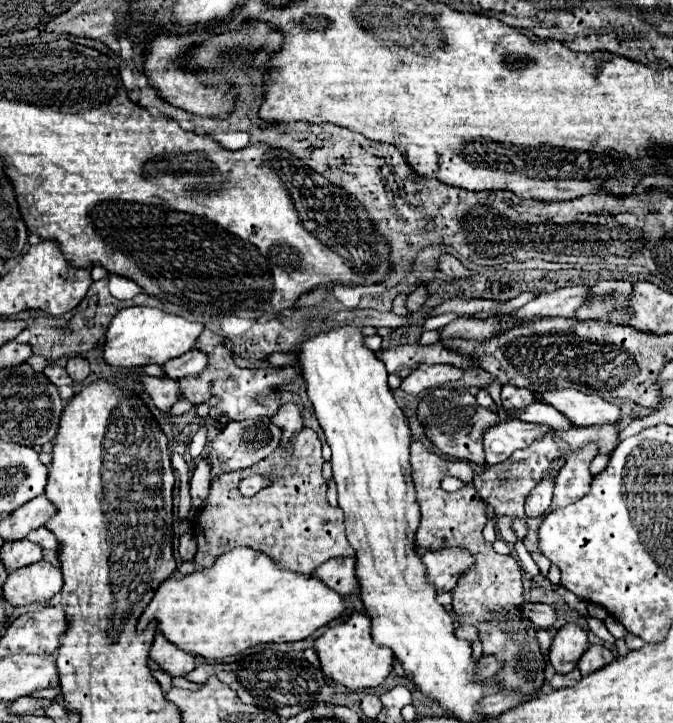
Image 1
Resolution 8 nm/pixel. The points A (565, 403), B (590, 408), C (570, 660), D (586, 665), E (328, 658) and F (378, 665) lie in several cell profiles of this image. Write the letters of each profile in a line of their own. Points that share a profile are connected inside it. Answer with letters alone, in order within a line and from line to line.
A B
C
D
E F

